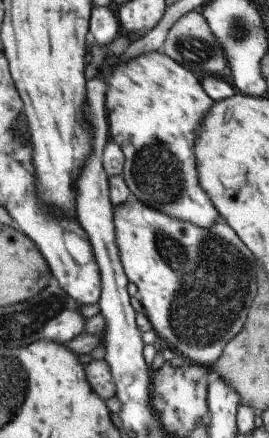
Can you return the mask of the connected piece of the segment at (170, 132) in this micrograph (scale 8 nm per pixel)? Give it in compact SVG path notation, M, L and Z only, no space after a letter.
M149 51L139 53L129 61L117 63L109 73L105 73L105 83L107 83L105 109L107 109L109 139L119 146L123 154L120 176L127 189L130 189L131 197L169 217L197 225L201 229L209 229L211 225L222 221L215 207L211 205L209 197L197 183L195 157L191 153L191 145L195 143L201 117L214 103L201 89L198 78L164 53Z

